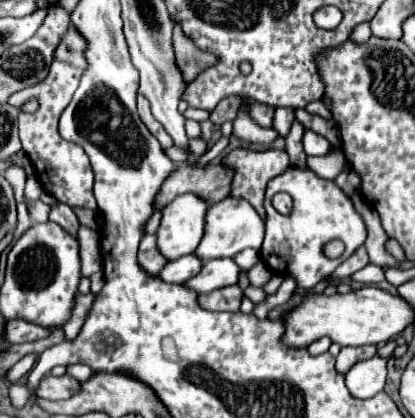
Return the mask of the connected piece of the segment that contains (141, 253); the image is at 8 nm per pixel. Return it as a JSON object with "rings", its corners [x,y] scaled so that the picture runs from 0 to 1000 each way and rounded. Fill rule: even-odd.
{"rings":[[[352,560],[337,574],[337,593],[333,593],[333,632],[347,636],[347,646],[357,656],[376,656],[395,641],[405,622],[381,603],[376,593],[376,560]]]}

